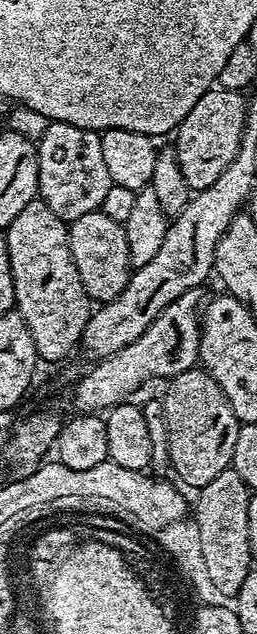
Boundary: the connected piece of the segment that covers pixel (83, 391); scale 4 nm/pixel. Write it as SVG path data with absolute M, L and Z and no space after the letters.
M168 308L160 321L149 329L149 333L139 339L139 343L129 341L129 350L123 351L118 358L113 358L104 365L92 368L90 373L83 374L81 380L73 387L75 389L74 404L82 411L79 413L105 412L121 405L125 401L123 399L144 385L148 378L172 380L191 369L188 364L168 364L168 360L164 360L164 356L160 356L160 332L164 332L164 324L168 324L168 320L172 320L173 310L174 308Z

